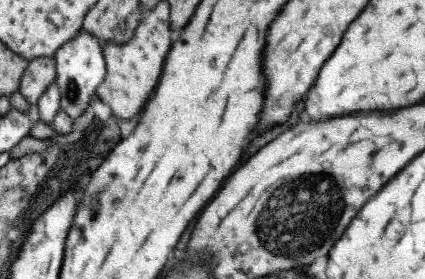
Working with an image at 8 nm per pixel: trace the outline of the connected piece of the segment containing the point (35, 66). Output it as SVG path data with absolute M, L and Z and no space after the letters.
M52 56L28 60L26 69L20 76L18 92L32 109L35 109L38 98L55 77L56 70Z

